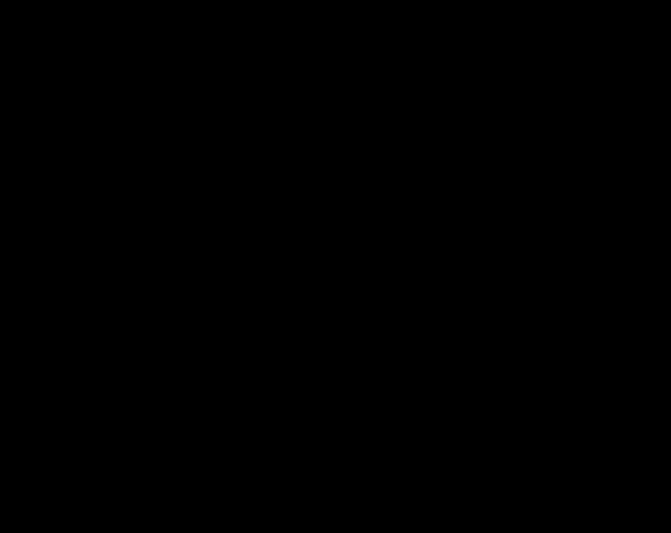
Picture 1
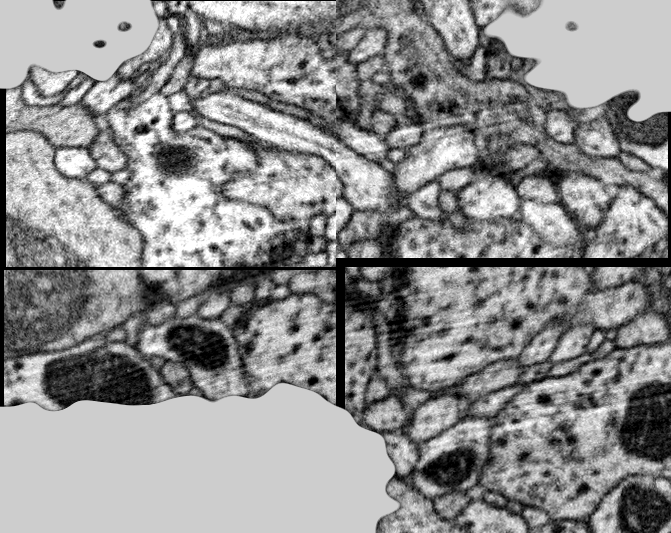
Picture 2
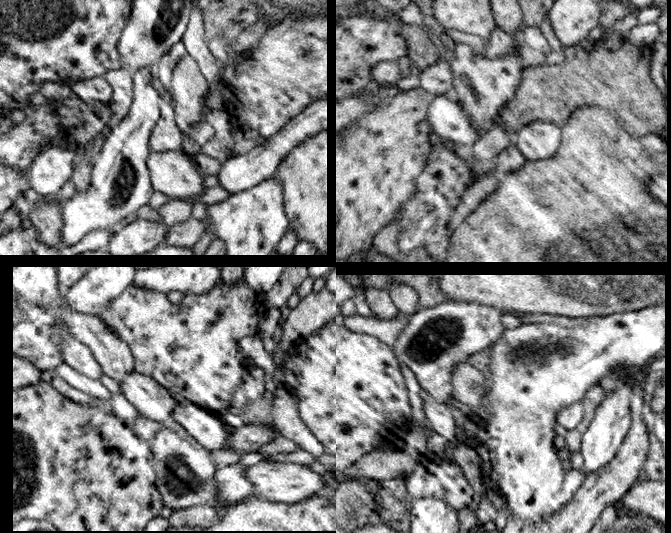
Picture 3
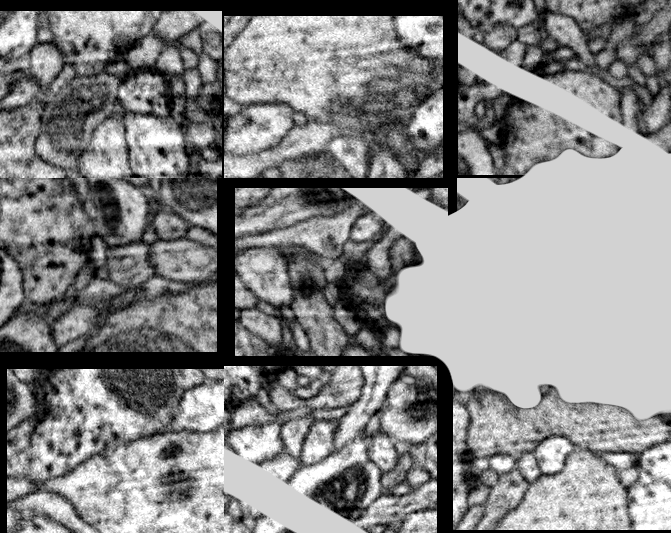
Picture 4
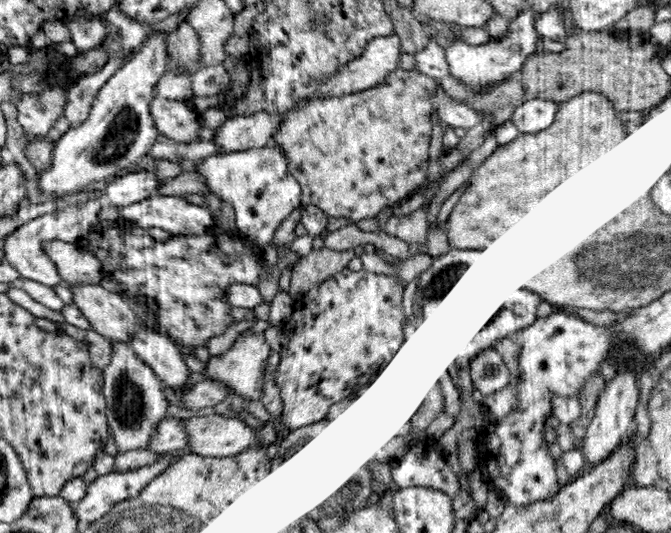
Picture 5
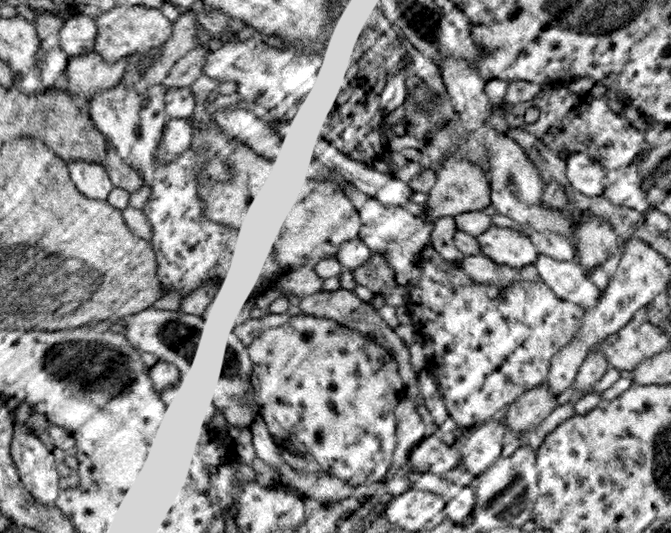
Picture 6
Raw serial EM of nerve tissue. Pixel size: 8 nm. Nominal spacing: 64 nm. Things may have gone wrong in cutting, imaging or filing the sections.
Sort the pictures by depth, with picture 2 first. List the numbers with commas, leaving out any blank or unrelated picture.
2, 6, 3, 5, 4

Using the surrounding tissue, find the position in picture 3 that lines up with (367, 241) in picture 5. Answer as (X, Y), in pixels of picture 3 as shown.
(347, 298)

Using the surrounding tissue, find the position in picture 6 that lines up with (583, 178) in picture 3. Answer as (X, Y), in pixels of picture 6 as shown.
(63, 213)

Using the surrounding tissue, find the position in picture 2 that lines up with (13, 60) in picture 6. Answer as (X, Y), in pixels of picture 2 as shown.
(47, 83)

